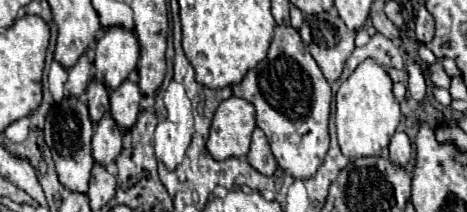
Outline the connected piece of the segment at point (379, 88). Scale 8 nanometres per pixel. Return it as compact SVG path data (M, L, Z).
M372 58L364 60L336 92L336 130L338 144L344 156L372 156L388 148L392 134L400 122L400 106L392 94L392 80L388 72Z

